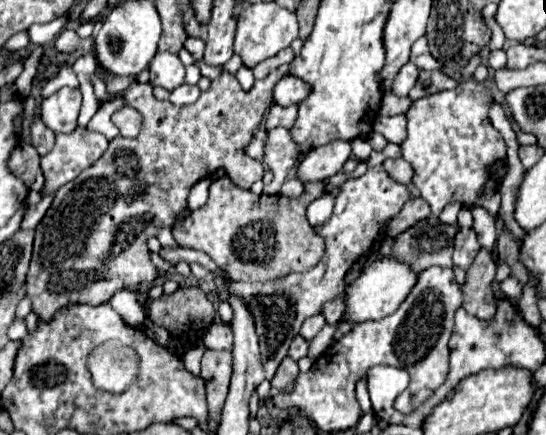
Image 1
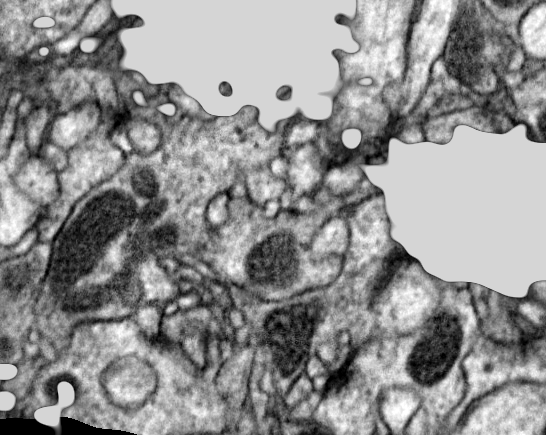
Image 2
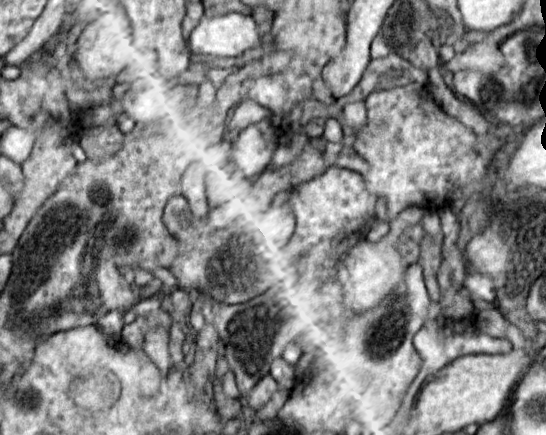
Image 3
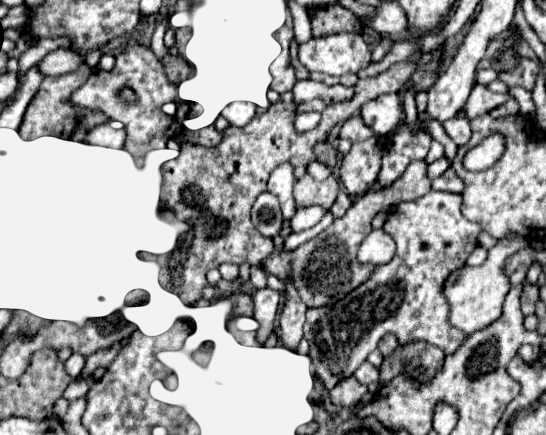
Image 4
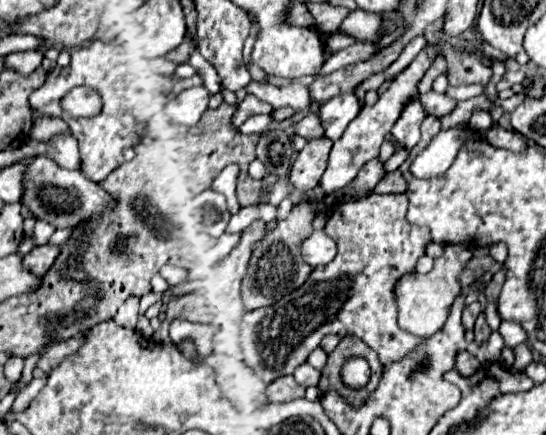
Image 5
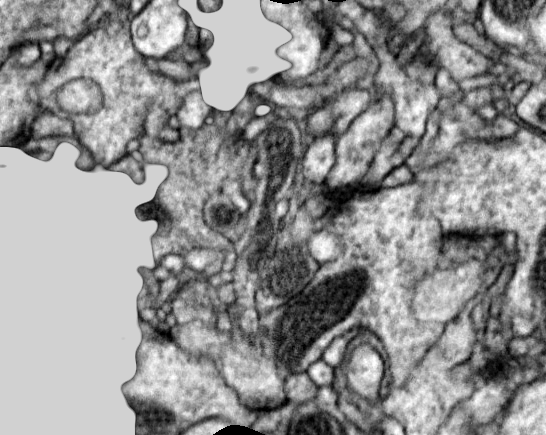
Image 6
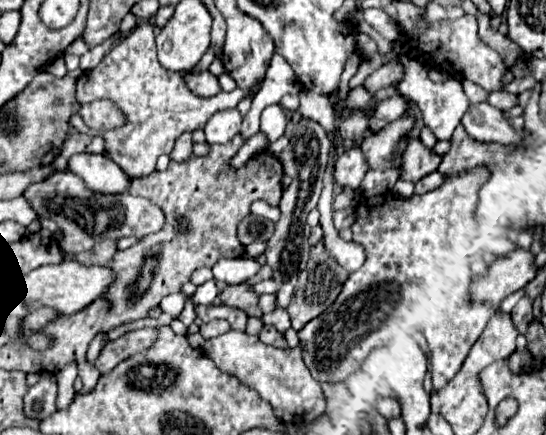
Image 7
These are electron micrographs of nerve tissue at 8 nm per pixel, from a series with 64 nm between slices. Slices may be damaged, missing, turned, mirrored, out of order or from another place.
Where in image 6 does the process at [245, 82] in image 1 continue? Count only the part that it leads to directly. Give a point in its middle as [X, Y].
[254, 129]

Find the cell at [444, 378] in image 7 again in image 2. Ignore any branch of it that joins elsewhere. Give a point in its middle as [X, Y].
[383, 226]

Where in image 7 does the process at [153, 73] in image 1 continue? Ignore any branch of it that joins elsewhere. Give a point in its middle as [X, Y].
[223, 127]

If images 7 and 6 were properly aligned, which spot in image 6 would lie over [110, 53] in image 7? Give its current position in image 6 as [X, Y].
[84, 37]

